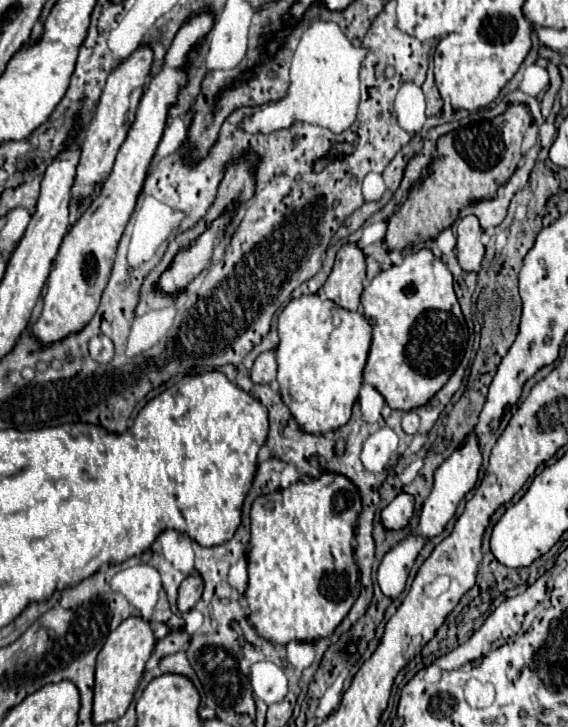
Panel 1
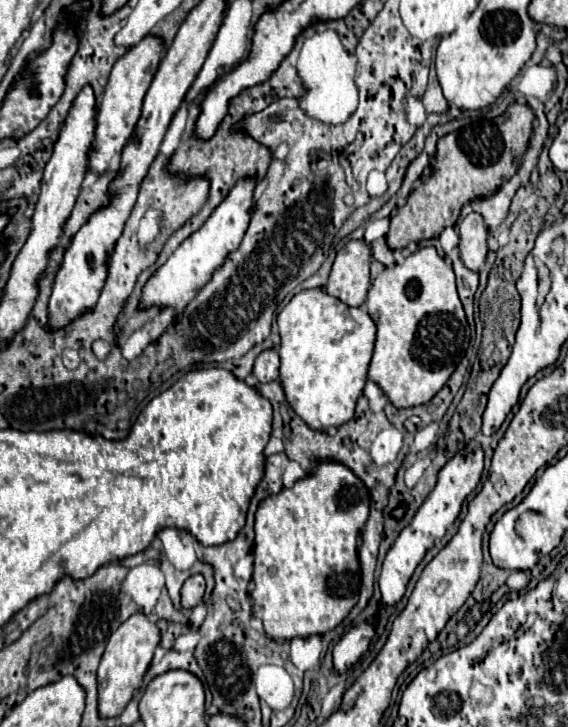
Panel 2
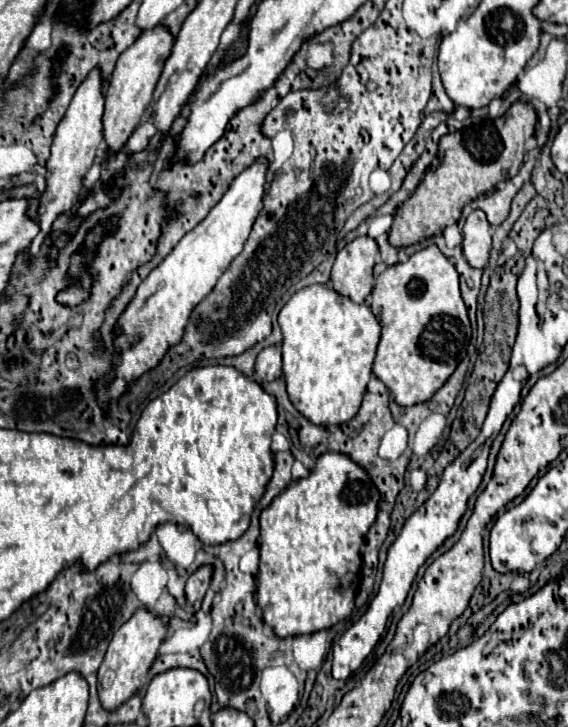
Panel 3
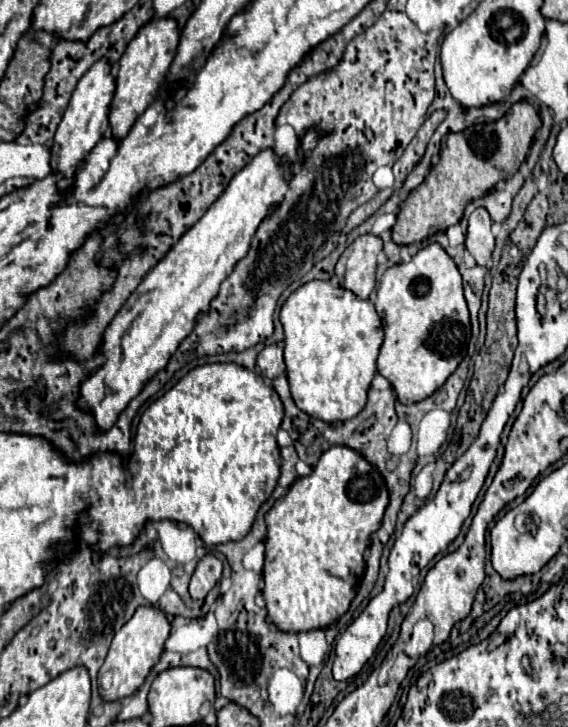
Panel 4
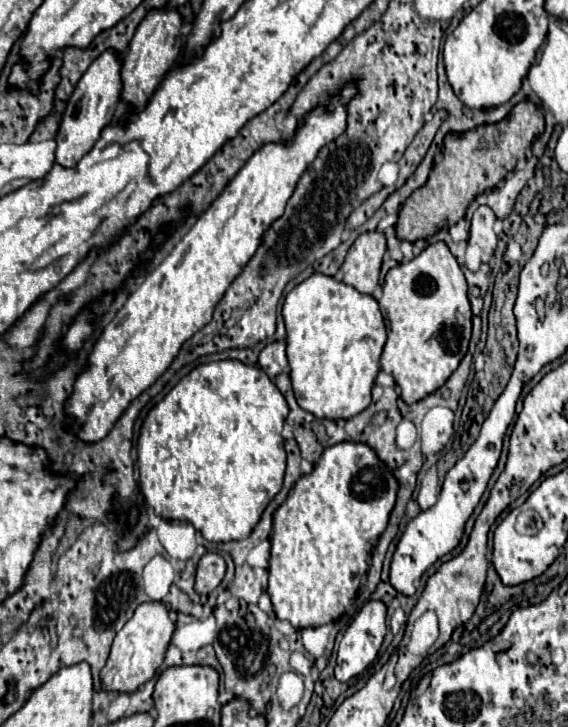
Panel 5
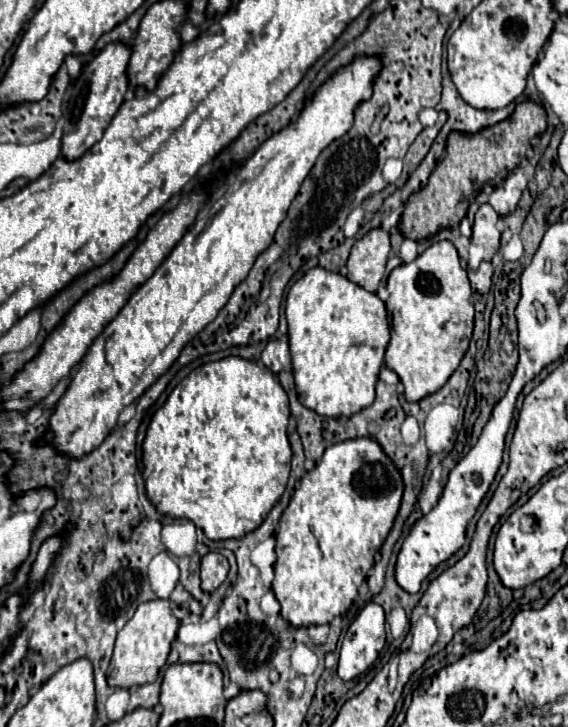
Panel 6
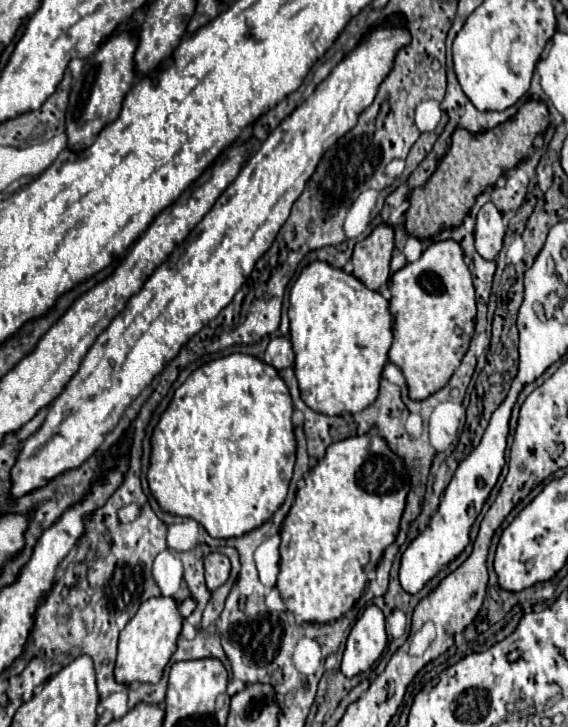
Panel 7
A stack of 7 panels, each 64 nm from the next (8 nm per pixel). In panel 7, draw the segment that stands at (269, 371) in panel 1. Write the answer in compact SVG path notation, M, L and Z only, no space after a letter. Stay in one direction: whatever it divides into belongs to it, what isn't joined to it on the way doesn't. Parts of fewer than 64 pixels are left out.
M280 336L280 338L274 338L268 348L266 348L266 354L262 358L266 364L274 366L276 370L284 370L284 368L290 368L294 364L294 350L292 350L292 344L286 336Z

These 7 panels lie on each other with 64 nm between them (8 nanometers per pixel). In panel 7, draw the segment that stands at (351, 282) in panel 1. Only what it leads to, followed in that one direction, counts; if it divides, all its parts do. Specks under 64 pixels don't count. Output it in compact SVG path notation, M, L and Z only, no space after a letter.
M386 224L376 226L370 236L366 236L362 242L358 242L354 246L354 254L352 254L352 274L370 290L378 290L384 282L388 282L390 278L390 256L394 250L394 230Z

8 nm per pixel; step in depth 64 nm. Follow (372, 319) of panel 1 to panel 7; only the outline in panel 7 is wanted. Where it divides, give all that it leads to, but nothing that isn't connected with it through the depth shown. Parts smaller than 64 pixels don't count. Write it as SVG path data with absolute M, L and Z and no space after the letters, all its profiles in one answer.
M454 240L434 242L428 246L416 262L406 264L390 278L390 312L394 316L394 342L388 352L388 362L398 366L408 384L408 396L412 400L424 400L430 394L438 392L448 384L460 360L464 358L472 332L474 332L474 318L476 318L476 300L474 300L474 286L470 278L470 270L464 262L462 248Z

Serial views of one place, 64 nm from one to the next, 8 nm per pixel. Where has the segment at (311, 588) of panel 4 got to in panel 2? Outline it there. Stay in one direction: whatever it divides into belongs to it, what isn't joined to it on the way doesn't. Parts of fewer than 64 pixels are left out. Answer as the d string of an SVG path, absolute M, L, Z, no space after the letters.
M320 464L320 468L314 474L308 474L306 478L298 480L292 488L284 488L280 490L276 496L268 496L258 504L256 510L256 522L254 522L254 572L252 572L252 582L254 588L250 590L250 598L252 598L252 614L262 620L264 632L272 638L272 640L292 640L292 638L308 638L308 636L322 636L330 630L334 630L352 610L352 606L358 600L358 588L360 588L360 564L358 564L358 536L362 532L362 526L368 518L368 508L370 500L368 500L368 490L364 488L364 482L360 478L354 476L354 472L348 472L348 468L344 468L342 464Z

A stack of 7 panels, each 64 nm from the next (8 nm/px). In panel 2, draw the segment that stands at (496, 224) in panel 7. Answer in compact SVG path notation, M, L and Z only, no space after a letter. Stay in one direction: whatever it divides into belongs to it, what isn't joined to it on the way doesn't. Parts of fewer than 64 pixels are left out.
M476 212L468 214L460 222L458 230L460 230L458 250L460 250L460 258L464 266L470 270L480 270L488 254L488 242L486 242L488 228L484 226L482 216Z

